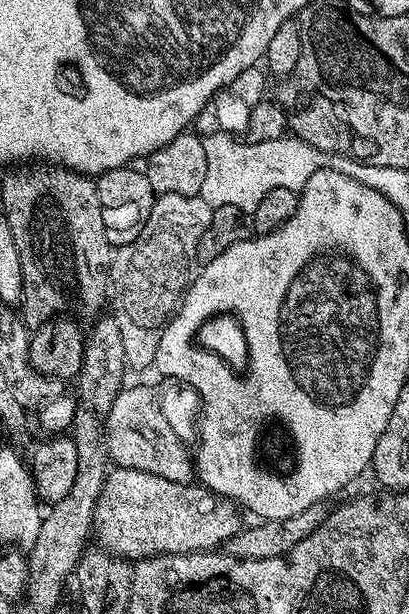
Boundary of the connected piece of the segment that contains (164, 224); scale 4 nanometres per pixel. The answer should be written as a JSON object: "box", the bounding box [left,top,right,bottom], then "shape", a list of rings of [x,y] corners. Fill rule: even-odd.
{"box":[110,194,214,370],"shape":[[[162,194],[159,195],[154,204],[154,208],[150,212],[150,216],[146,220],[146,224],[142,228],[142,232],[138,232],[138,236],[130,244],[119,247],[115,251],[110,267],[110,306],[114,311],[114,317],[118,324],[118,332],[122,336],[122,352],[124,353],[124,361],[129,367],[132,366],[136,370],[144,370],[153,365],[156,361],[156,353],[158,352],[158,340],[162,340],[162,332],[164,327],[172,321],[172,315],[180,308],[180,303],[183,302],[185,294],[188,293],[188,287],[192,285],[194,271],[197,269],[196,249],[198,248],[198,240],[202,236],[202,232],[206,232],[206,224],[210,224],[210,216],[214,207],[206,204],[206,200],[199,196],[178,196],[177,194]]]}

